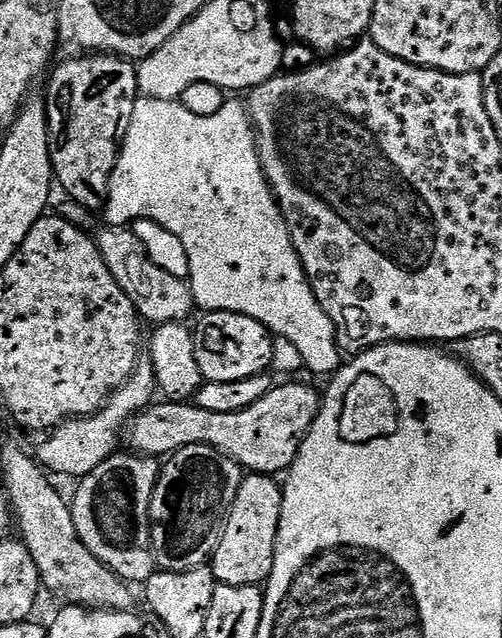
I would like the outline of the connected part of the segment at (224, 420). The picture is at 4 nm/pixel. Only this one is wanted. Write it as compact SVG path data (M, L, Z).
M286 381L283 387L278 385L271 386L270 392L264 397L260 397L260 401L256 401L256 405L248 405L248 409L240 409L240 413L208 413L208 409L200 409L193 402L189 403L168 403L165 401L155 401L146 407L144 410L139 411L128 424L128 439L130 435L130 447L131 452L148 455L151 457L169 457L174 452L184 449L188 445L208 445L212 449L216 449L220 453L229 455L231 459L235 459L239 465L241 465L247 472L257 473L259 475L269 475L271 477L281 476L283 473L290 470L292 464L296 461L296 453L300 453L300 445L304 441L304 437L312 429L312 425L316 421L318 416L318 404L320 402L320 391L314 387L309 387L306 383L290 383L294 381Z

